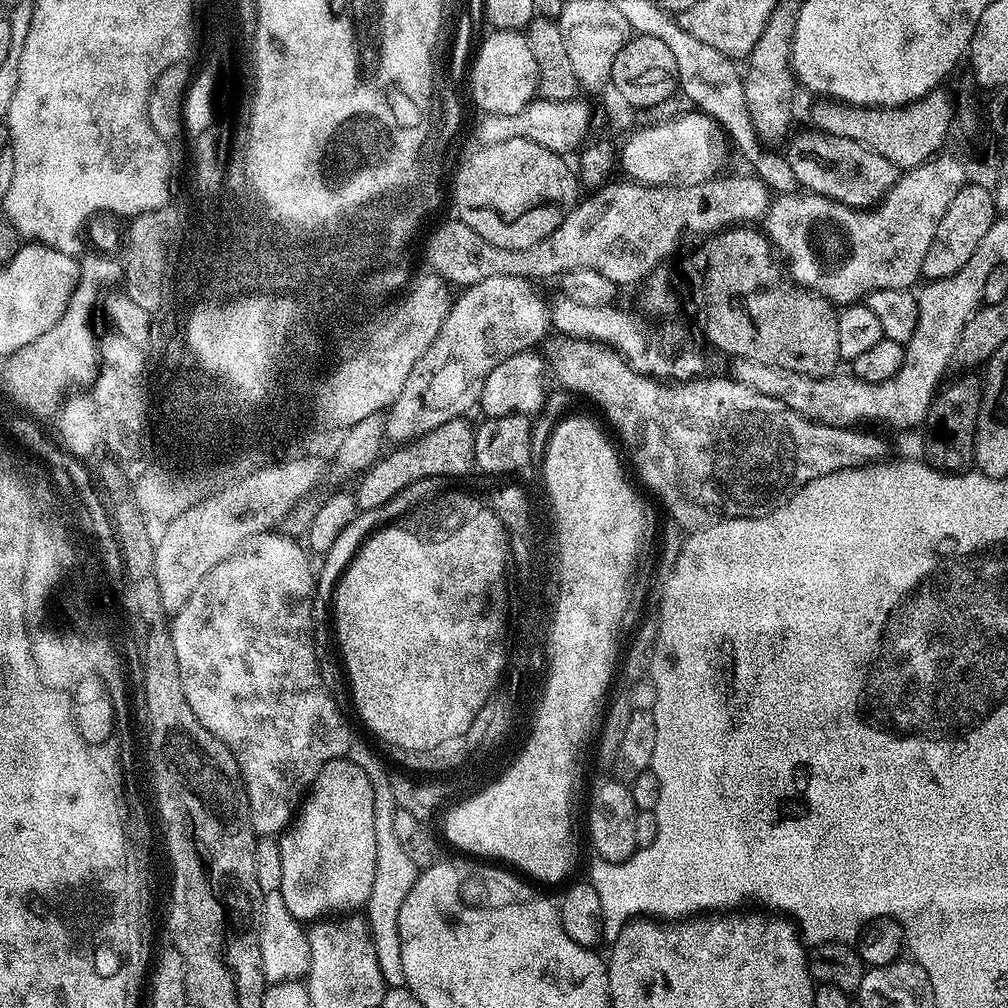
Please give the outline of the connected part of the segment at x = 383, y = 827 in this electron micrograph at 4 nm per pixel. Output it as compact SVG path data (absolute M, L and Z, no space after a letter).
M357 743L353 747L350 758L362 770L366 770L366 778L370 778L370 786L374 792L374 842L376 843L376 865L374 866L374 887L370 890L370 898L366 905L366 923L372 937L374 952L378 954L378 970L382 970L385 985L390 988L405 987L402 974L402 938L398 934L398 910L402 910L402 902L406 902L406 894L414 886L418 869L414 862L402 850L398 837L394 834L394 814L397 807L394 794L391 793L389 773L384 773L380 760L367 748Z

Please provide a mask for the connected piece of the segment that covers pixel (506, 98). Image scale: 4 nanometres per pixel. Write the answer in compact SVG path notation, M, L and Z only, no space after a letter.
M489 31L489 36L475 49L470 60L470 78L472 74L472 100L481 109L481 113L518 114L537 95L536 80L539 78L538 62L534 62L534 53L530 50L528 39L523 31Z

